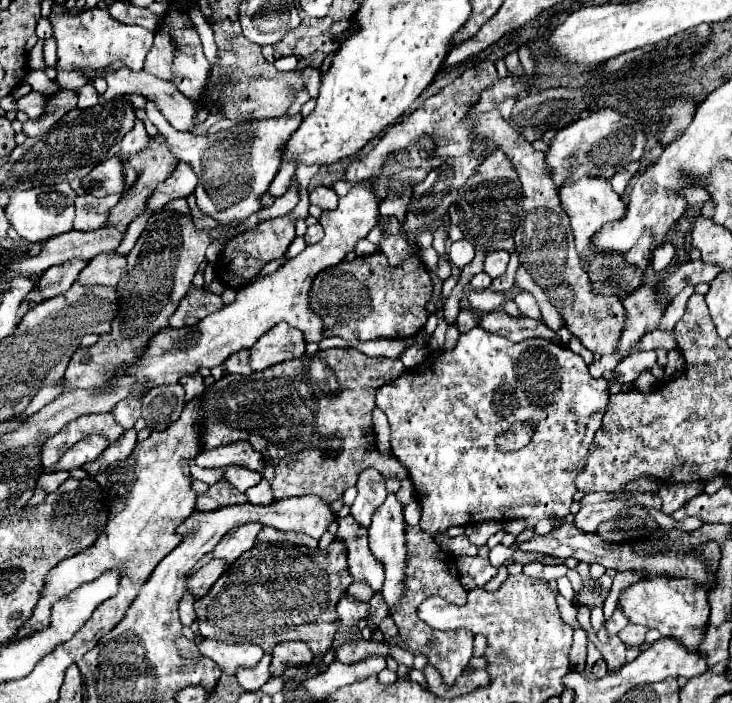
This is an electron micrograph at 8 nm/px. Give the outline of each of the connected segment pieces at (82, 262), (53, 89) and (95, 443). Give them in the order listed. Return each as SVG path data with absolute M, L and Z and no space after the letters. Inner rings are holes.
M69 259L65 263L59 263L59 265L53 265L51 269L47 269L39 281L39 291L41 291L43 299L51 299L59 293L65 293L87 263L89 263L89 259Z
M29 71L27 73L27 83L33 87L33 91L39 91L43 95L55 95L61 87L57 81L51 81L45 71Z
M91 435L79 443L75 443L71 449L67 449L63 453L63 457L53 465L53 471L61 471L61 469L73 469L73 467L83 467L89 461L95 461L99 457L99 453L103 453L103 449L109 443L103 441L103 437L99 435Z

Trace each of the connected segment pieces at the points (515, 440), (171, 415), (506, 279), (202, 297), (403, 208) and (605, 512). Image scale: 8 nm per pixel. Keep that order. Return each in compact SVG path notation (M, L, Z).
M525 421L525 423L513 423L509 427L509 431L505 431L503 435L499 435L495 439L495 445L499 451L503 453L511 453L511 451L519 451L523 449L531 437L533 437L533 431L535 431L535 425L531 421Z
M179 383L149 389L143 399L143 419L149 429L165 429L175 423L185 407L185 391Z
M513 253L507 271L505 271L501 277L493 279L491 289L493 289L493 291L499 291L499 293L511 293L513 283L515 283L515 271L517 271L517 267L519 267L519 259L517 259L517 255Z
M191 287L189 293L185 295L185 299L181 301L175 317L171 317L171 327L181 327L185 317L193 315L197 319L203 319L207 317L209 313L213 311L219 311L223 307L221 303L221 297L211 293L209 289L203 289L203 287Z
M403 195L403 197L391 197L387 201L381 203L379 213L381 215L395 215L399 219L399 223L403 223L405 215L407 215L407 207L409 207L409 199L411 195Z
M615 499L609 503L581 507L581 511L573 519L573 525L583 533L593 533L601 521L607 521L607 517L615 517L615 513L619 513L619 505L639 505L639 503L635 499Z

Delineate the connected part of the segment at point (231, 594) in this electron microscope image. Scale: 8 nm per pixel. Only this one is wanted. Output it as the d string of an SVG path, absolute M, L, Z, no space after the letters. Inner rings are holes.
M339 539L325 553L291 543L257 543L217 579L205 597L195 601L199 633L207 639L255 643L265 653L271 653L275 643L305 641L317 659L333 643L339 621L335 607L351 583L347 547ZM323 561L327 565L327 599L323 599Z

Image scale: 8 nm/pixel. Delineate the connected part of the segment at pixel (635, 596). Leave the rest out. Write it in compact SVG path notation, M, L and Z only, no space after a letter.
M669 575L645 577L643 581L633 583L631 587L623 589L619 595L617 607L621 607L629 623L655 629L661 635L677 637L691 649L697 649L701 645L703 627L709 621L709 603L707 603L705 583L697 585L691 579L669 577Z

